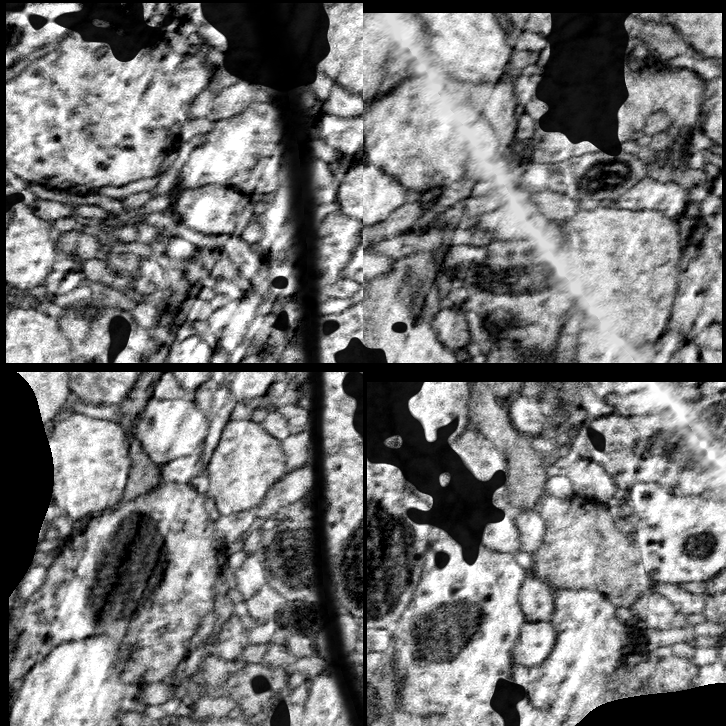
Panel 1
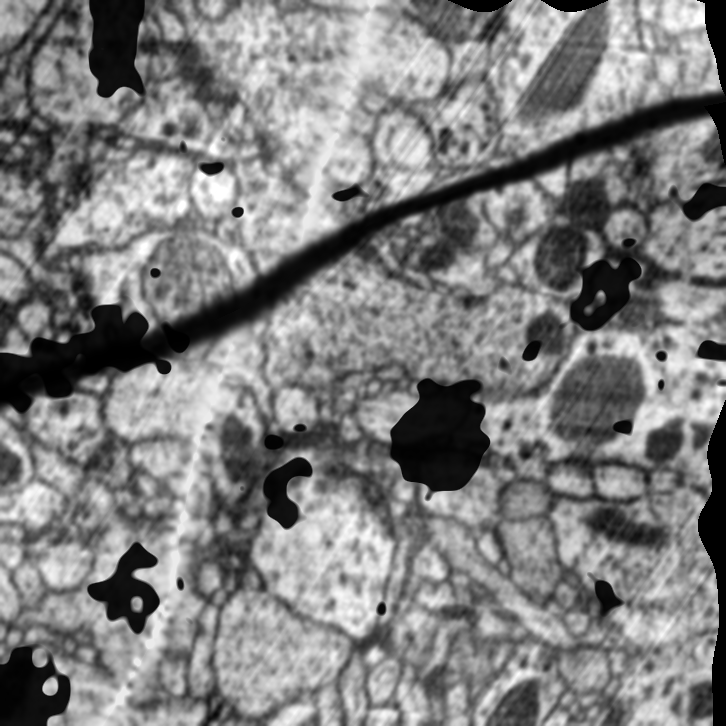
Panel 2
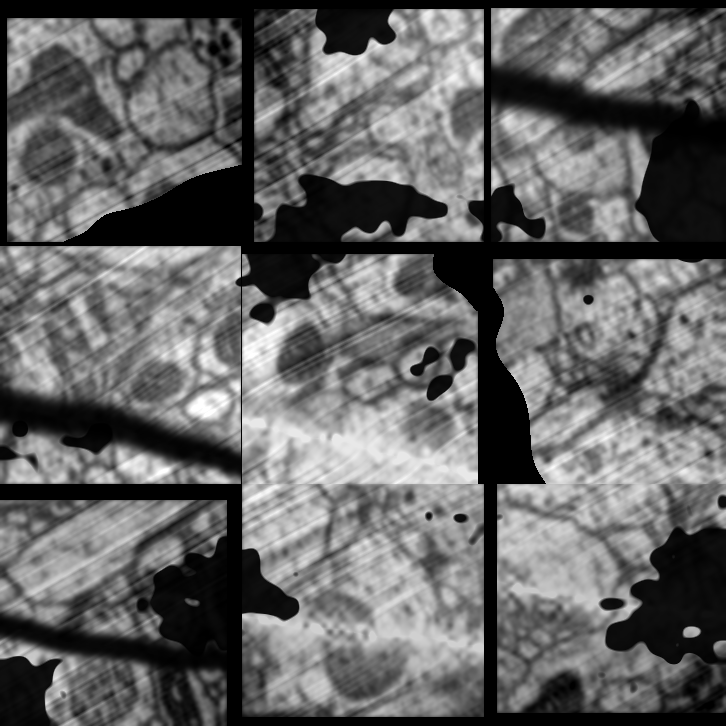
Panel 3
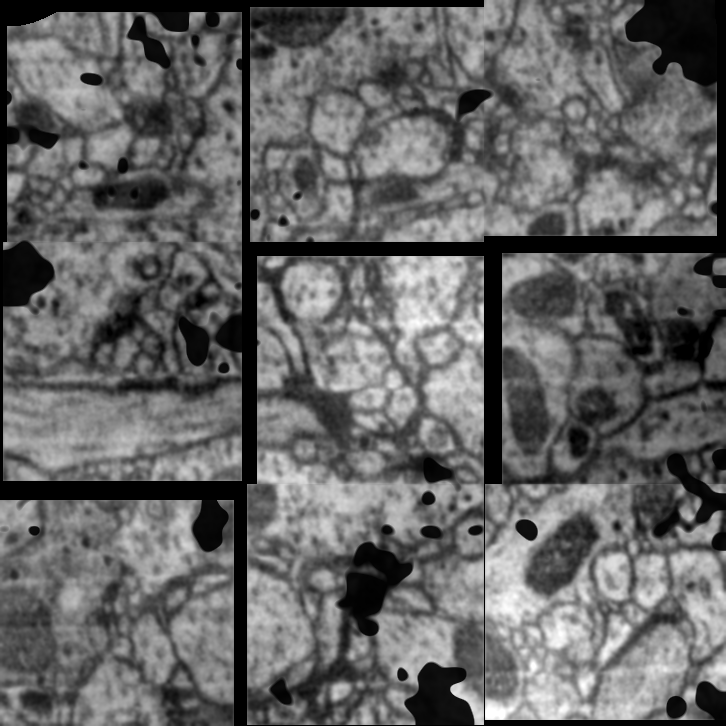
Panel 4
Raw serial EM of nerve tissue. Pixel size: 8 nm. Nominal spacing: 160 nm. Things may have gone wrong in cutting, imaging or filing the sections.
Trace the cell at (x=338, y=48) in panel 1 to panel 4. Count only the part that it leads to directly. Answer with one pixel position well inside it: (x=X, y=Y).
(x=464, y=394)

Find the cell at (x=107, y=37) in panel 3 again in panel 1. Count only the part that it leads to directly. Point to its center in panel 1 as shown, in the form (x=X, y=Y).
(x=191, y=358)

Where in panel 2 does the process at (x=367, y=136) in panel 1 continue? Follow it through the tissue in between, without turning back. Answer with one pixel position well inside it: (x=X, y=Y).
(x=154, y=396)

